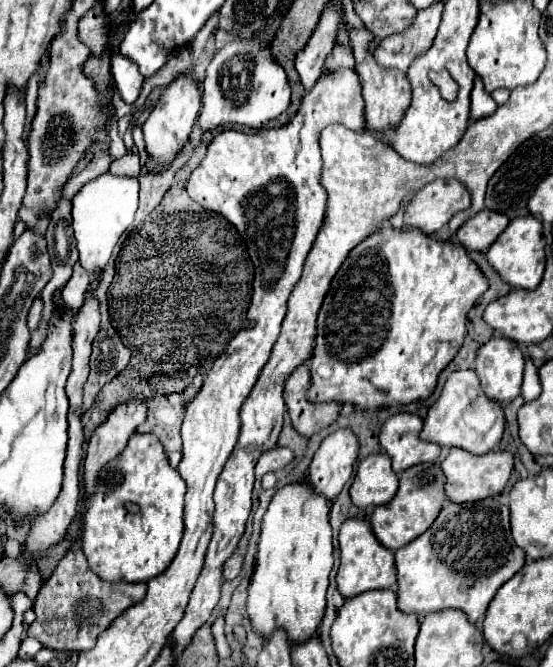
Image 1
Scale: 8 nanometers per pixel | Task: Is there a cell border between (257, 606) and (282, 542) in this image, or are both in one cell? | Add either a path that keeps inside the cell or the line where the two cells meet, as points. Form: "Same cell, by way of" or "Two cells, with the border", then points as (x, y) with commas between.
Same cell, by way of (268, 574)

